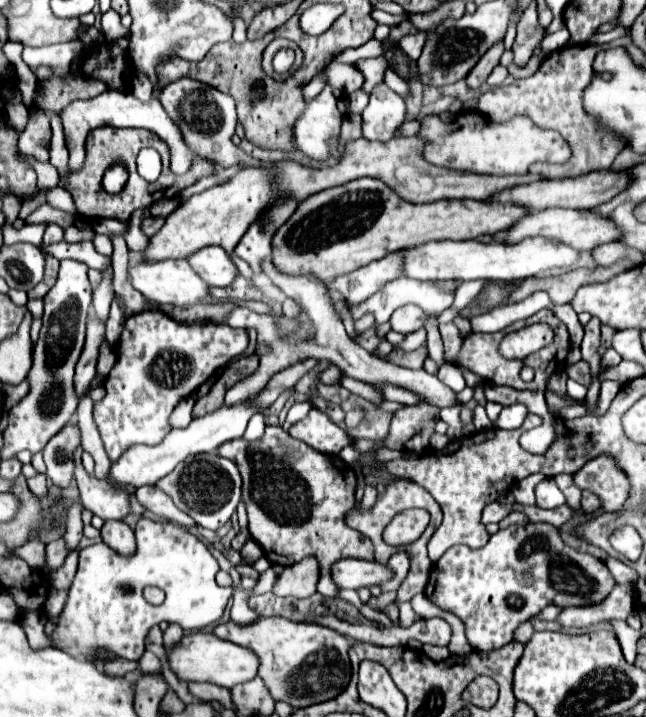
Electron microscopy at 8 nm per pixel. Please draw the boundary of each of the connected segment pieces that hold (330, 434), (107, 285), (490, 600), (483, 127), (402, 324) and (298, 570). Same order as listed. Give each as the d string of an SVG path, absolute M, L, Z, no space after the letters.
M312 408L306 418L296 422L288 434L296 440L306 442L310 448L322 454L338 454L344 446L348 446L350 436L346 430L338 428L322 410Z
M108 266L104 272L102 272L102 282L100 286L94 290L94 312L100 316L100 320L106 322L108 318L108 312L110 312L110 304L114 300L114 288L112 288L112 266Z
M526 522L520 526L508 526L490 536L488 544L478 550L470 550L466 546L452 546L438 562L432 564L430 580L426 586L426 596L438 608L456 614L464 626L468 642L474 650L496 650L504 644L512 642L516 628L532 620L542 608L548 604L556 604L560 608L568 606L592 606L600 604L610 590L616 586L610 576L606 564L590 554L576 552L568 544L564 544L560 530L548 522Z
M478 112L472 114L472 122L450 122L444 124L438 116L422 118L420 136L428 142L424 158L436 166L472 170L480 174L526 174L532 162L564 163L571 156L566 140L554 130L542 130L532 124L526 116L516 116L512 124L496 124Z
M412 304L402 306L392 314L390 326L394 332L400 332L400 334L416 332L424 326L424 312L420 312L420 308L416 308Z
M308 558L292 568L284 568L280 578L276 580L272 592L276 596L294 596L294 598L308 598L316 592L318 568L316 560Z

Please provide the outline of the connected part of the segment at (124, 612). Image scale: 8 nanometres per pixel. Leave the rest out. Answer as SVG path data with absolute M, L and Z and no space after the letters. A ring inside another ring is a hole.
M144 516L138 520L134 534L136 552L132 556L122 556L104 542L80 550L78 572L52 638L44 634L44 616L32 612L20 622L32 648L58 646L74 658L90 662L96 662L96 652L104 648L126 660L138 660L152 626L168 622L180 624L184 632L200 632L222 618L234 590L216 584L218 562L194 534L178 524L156 522ZM146 586L162 588L166 600L160 606L148 604L142 596Z

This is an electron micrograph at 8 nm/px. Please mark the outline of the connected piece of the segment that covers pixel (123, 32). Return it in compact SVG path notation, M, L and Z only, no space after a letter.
M109 9L101 17L101 32L107 41L113 40L118 36L125 37L129 33L129 29L121 24L121 16L113 9Z

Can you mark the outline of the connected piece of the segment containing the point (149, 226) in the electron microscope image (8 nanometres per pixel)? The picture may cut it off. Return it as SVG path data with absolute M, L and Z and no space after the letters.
M148 216L148 218L144 218L144 222L142 222L142 230L144 230L146 236L154 236L154 234L162 228L164 222L166 222L166 220L164 220L162 216Z

